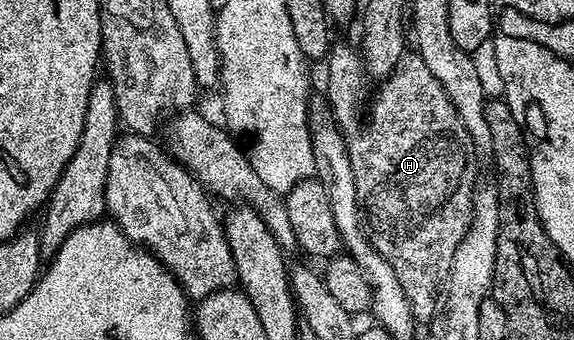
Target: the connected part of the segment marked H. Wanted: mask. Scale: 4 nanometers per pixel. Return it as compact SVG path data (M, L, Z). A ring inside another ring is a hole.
M333 45L328 51L326 65L332 70L340 70L336 78L328 82L328 102L332 105L329 106L330 113L336 118L336 127L342 132L348 149L370 244L384 257L386 264L390 264L394 276L398 276L398 284L402 284L402 292L406 292L410 312L417 323L431 323L442 306L442 291L448 281L448 273L452 271L454 252L458 252L458 244L462 244L462 236L466 236L472 223L472 196L478 178L468 174L468 161L474 158L474 154L466 128L454 104L450 104L450 96L446 96L442 84L438 84L430 68L426 68L420 54L405 53L394 72L379 83L380 91L372 102L368 122L364 122L364 114L360 111L365 79L348 78L344 71L361 69L362 58L357 47Z

